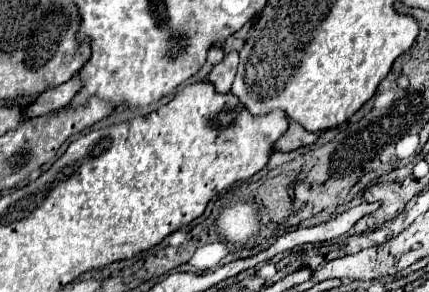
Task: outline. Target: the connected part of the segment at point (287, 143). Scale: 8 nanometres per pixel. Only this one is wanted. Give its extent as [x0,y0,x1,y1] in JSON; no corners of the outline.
[274,121,320,151]

